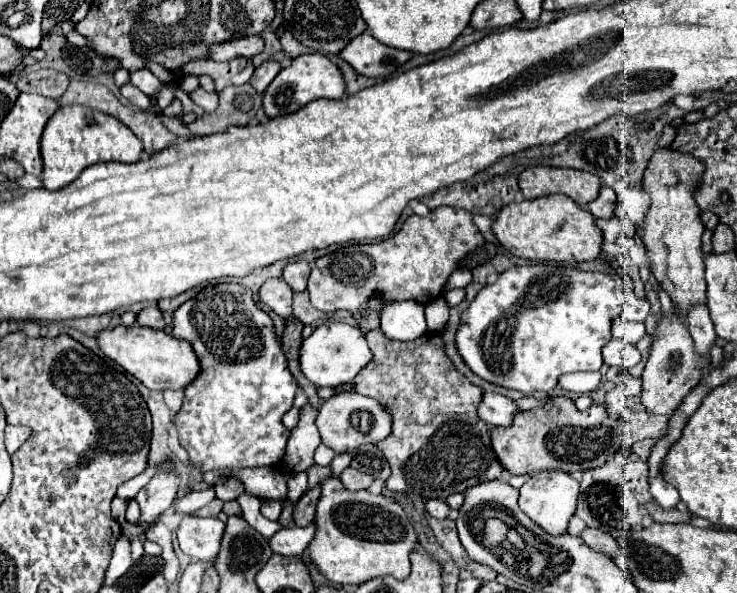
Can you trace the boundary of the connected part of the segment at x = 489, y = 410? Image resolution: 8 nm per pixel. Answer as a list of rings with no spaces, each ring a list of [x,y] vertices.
[[[483,393],[483,401],[479,405],[479,417],[491,427],[507,427],[511,419],[519,413],[519,405],[513,399],[507,399],[499,393]]]

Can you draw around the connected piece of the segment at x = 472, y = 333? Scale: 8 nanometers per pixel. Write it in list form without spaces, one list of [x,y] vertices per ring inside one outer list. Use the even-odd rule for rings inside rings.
[[[533,263],[533,265],[523,265],[523,267],[513,267],[507,269],[505,273],[499,275],[499,279],[491,285],[485,285],[477,297],[473,299],[473,303],[469,305],[469,309],[461,315],[461,327],[457,331],[457,349],[463,357],[463,361],[469,365],[469,369],[479,375],[481,379],[507,387],[507,389],[515,389],[521,391],[525,395],[533,395],[533,393],[549,393],[557,383],[559,377],[565,373],[577,373],[577,371],[599,371],[603,365],[603,355],[601,349],[605,347],[605,343],[611,341],[611,321],[615,315],[621,315],[621,307],[623,307],[623,287],[625,281],[619,275],[613,273],[599,273],[599,271],[581,271],[569,265],[555,265],[555,263]]]

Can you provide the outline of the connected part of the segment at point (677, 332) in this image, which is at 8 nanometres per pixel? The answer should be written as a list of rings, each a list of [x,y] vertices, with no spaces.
[[[669,311],[667,317],[659,321],[657,327],[657,339],[651,343],[651,355],[647,359],[645,371],[643,371],[643,391],[641,391],[641,403],[651,415],[671,415],[675,407],[685,399],[685,395],[699,383],[701,369],[707,361],[701,359],[693,351],[693,339],[687,331],[687,325],[675,317],[673,311]]]

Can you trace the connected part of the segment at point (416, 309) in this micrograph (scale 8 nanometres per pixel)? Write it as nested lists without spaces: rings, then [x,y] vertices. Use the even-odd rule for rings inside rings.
[[[416,301],[394,302],[389,311],[381,313],[381,331],[391,340],[413,341],[429,332],[424,310],[425,306]]]

